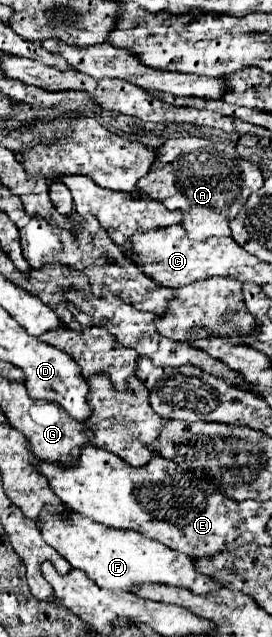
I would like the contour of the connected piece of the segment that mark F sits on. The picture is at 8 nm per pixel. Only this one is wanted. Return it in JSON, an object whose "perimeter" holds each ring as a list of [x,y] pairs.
{"perimeter":[[[47,511],[41,513],[39,529],[43,533],[43,539],[57,553],[61,553],[73,565],[73,569],[85,571],[87,577],[93,579],[103,589],[131,591],[131,587],[137,587],[137,585],[161,583],[161,585],[183,587],[197,595],[205,595],[205,593],[215,593],[217,589],[223,587],[221,581],[217,581],[215,577],[205,577],[197,573],[197,565],[191,557],[177,553],[159,541],[143,537],[137,531],[111,529],[75,511],[71,513],[73,517],[67,517],[67,519],[63,519],[61,515],[47,513]]]}

